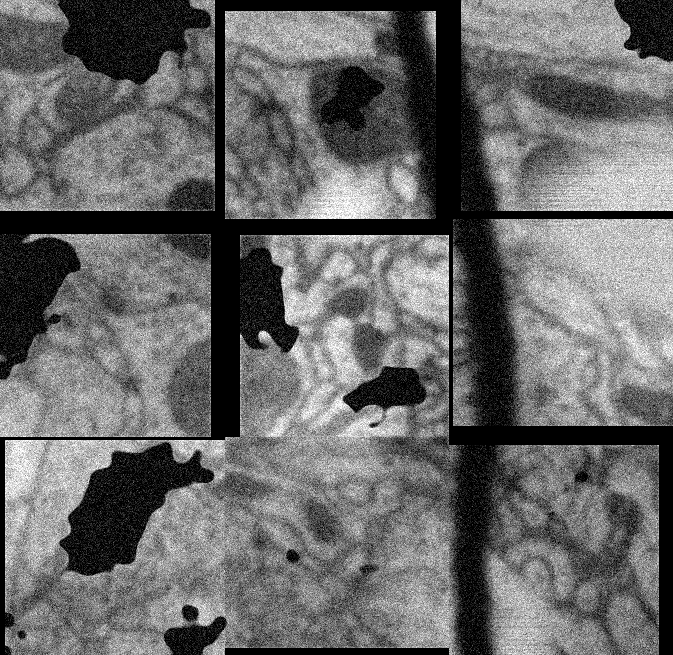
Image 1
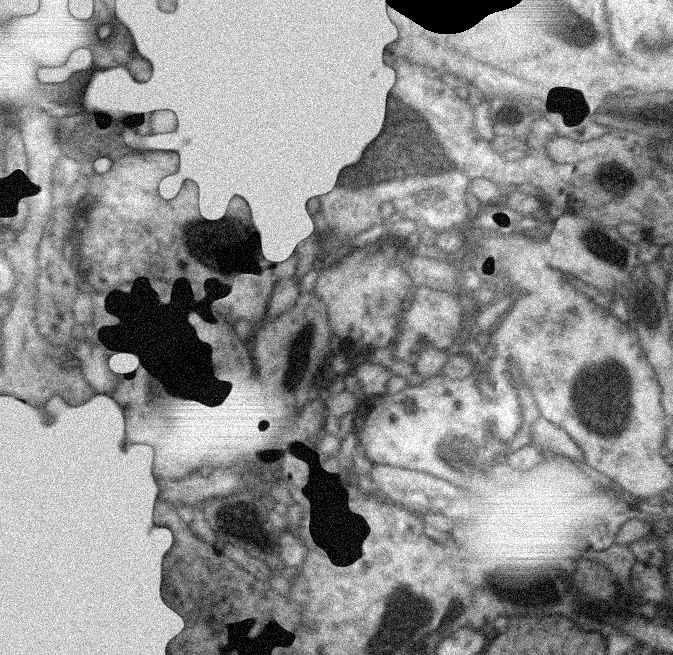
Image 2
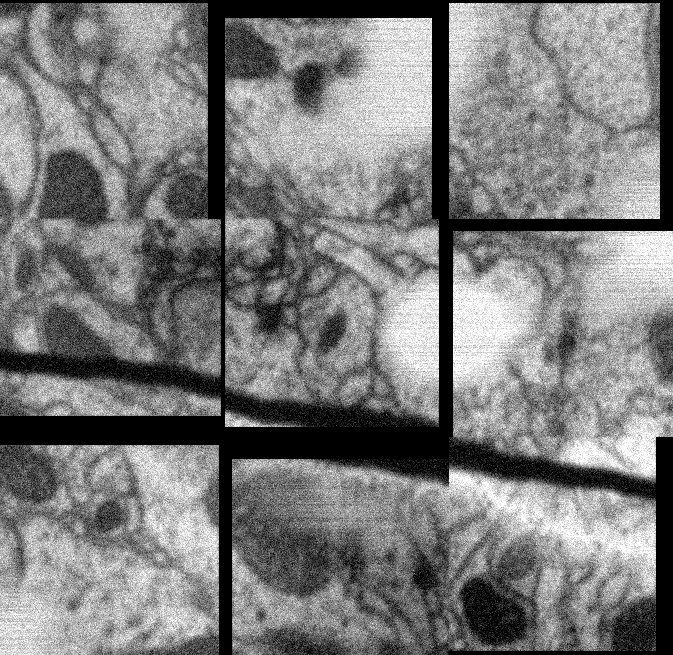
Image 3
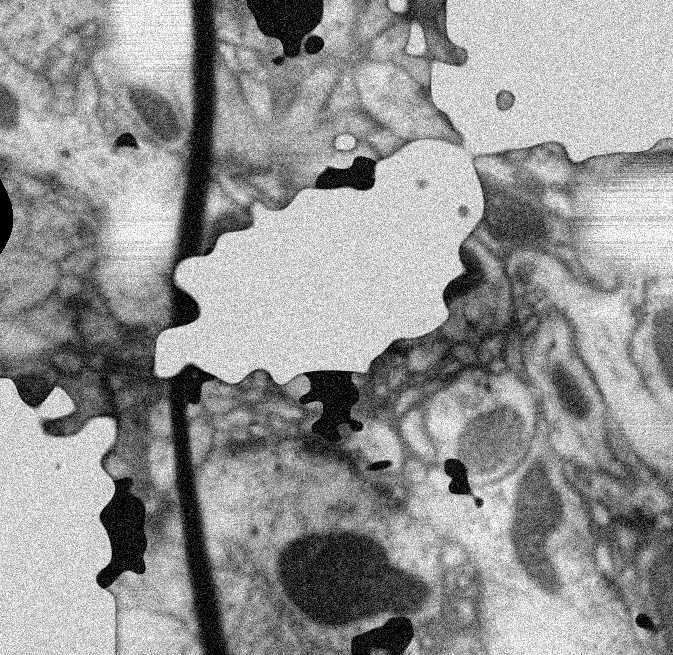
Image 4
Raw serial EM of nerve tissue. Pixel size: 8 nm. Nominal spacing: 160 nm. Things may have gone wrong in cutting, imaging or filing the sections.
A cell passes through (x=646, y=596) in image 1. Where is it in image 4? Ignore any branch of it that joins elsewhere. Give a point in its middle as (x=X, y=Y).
(x=605, y=325)

